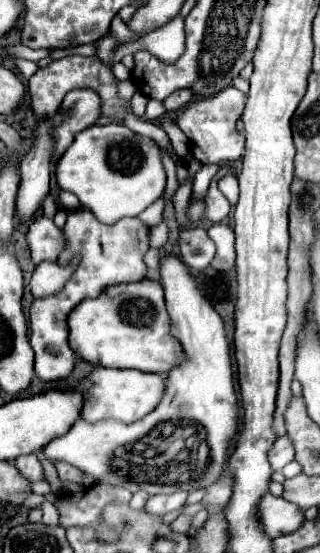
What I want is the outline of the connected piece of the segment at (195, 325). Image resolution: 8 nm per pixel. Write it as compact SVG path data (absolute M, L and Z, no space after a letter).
M176 256L162 258L160 276L172 320L170 334L180 342L186 356L184 362L168 372L162 402L148 416L132 424L116 420L90 424L80 418L64 436L50 440L42 448L46 460L52 464L68 462L106 484L124 486L130 492L144 490L150 496L208 488L224 470L226 450L238 424L230 346L222 318L196 288L188 266Z

